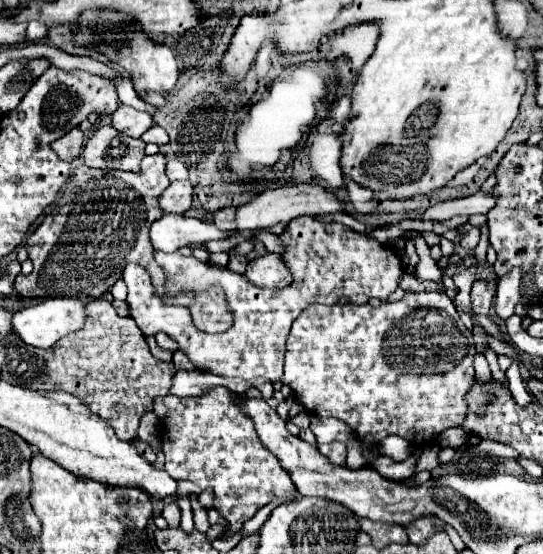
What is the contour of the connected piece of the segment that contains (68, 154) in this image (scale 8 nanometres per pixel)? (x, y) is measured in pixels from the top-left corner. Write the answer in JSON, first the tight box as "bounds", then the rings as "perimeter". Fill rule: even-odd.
{"bounds":[50,129,82,161],"perimeter":[[[74,129],[70,133],[66,133],[64,137],[56,139],[50,147],[54,149],[54,153],[64,159],[64,161],[74,161],[78,155],[80,155],[80,149],[82,149],[82,131],[80,129]]]}

